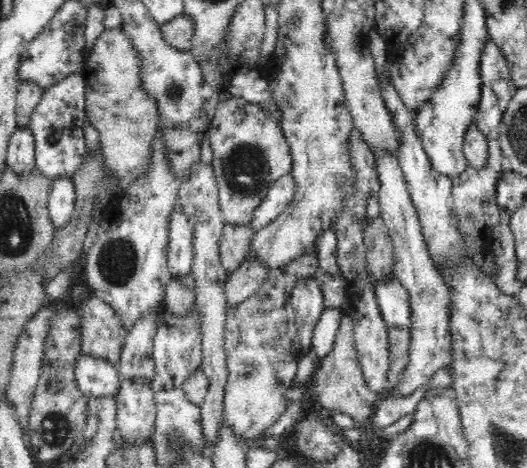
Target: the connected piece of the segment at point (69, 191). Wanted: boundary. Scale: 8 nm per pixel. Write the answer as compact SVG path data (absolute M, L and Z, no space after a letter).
M62 177L52 181L47 208L56 230L64 228L75 212L75 185L72 178Z

